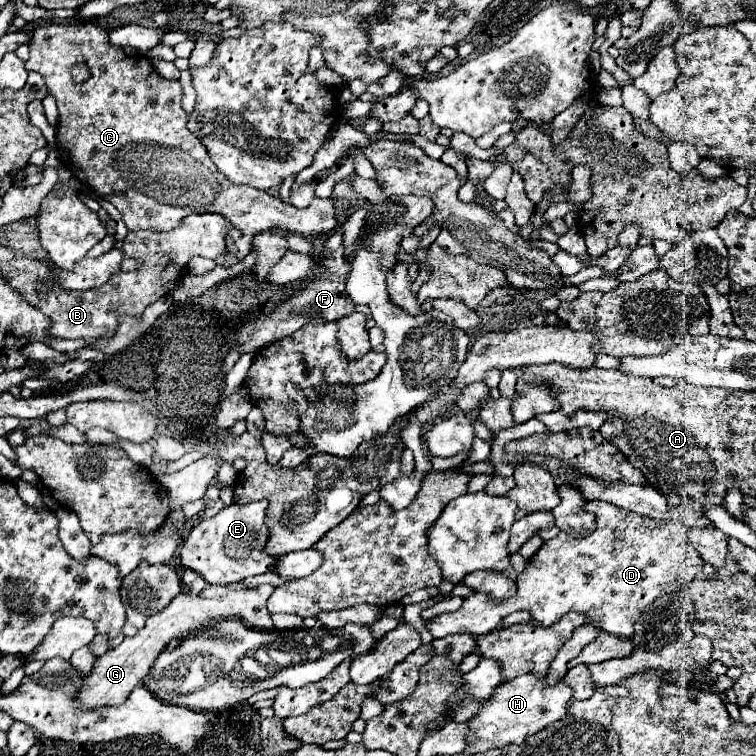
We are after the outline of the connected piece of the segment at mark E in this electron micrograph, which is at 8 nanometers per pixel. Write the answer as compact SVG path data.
M267 501L247 503L247 505L229 505L221 509L215 517L199 521L187 539L181 545L181 565L199 573L207 583L213 585L229 585L245 581L247 577L273 571L275 557L263 553L267 543L267 527L265 527L265 511Z

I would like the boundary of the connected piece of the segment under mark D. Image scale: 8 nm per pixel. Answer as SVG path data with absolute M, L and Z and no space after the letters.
M587 501L585 509L597 517L593 535L571 537L559 533L555 539L545 541L517 577L517 595L505 601L493 601L485 593L471 593L463 599L461 609L433 617L427 623L433 639L455 633L469 633L473 637L491 633L499 627L503 617L521 609L531 611L533 619L543 627L549 627L563 615L575 611L585 615L587 623L603 631L631 639L633 625L655 597L667 597L681 587L687 587L685 595L691 597L689 587L693 577L705 573L703 559L689 543L687 529L679 521L651 521L649 517L603 501Z

